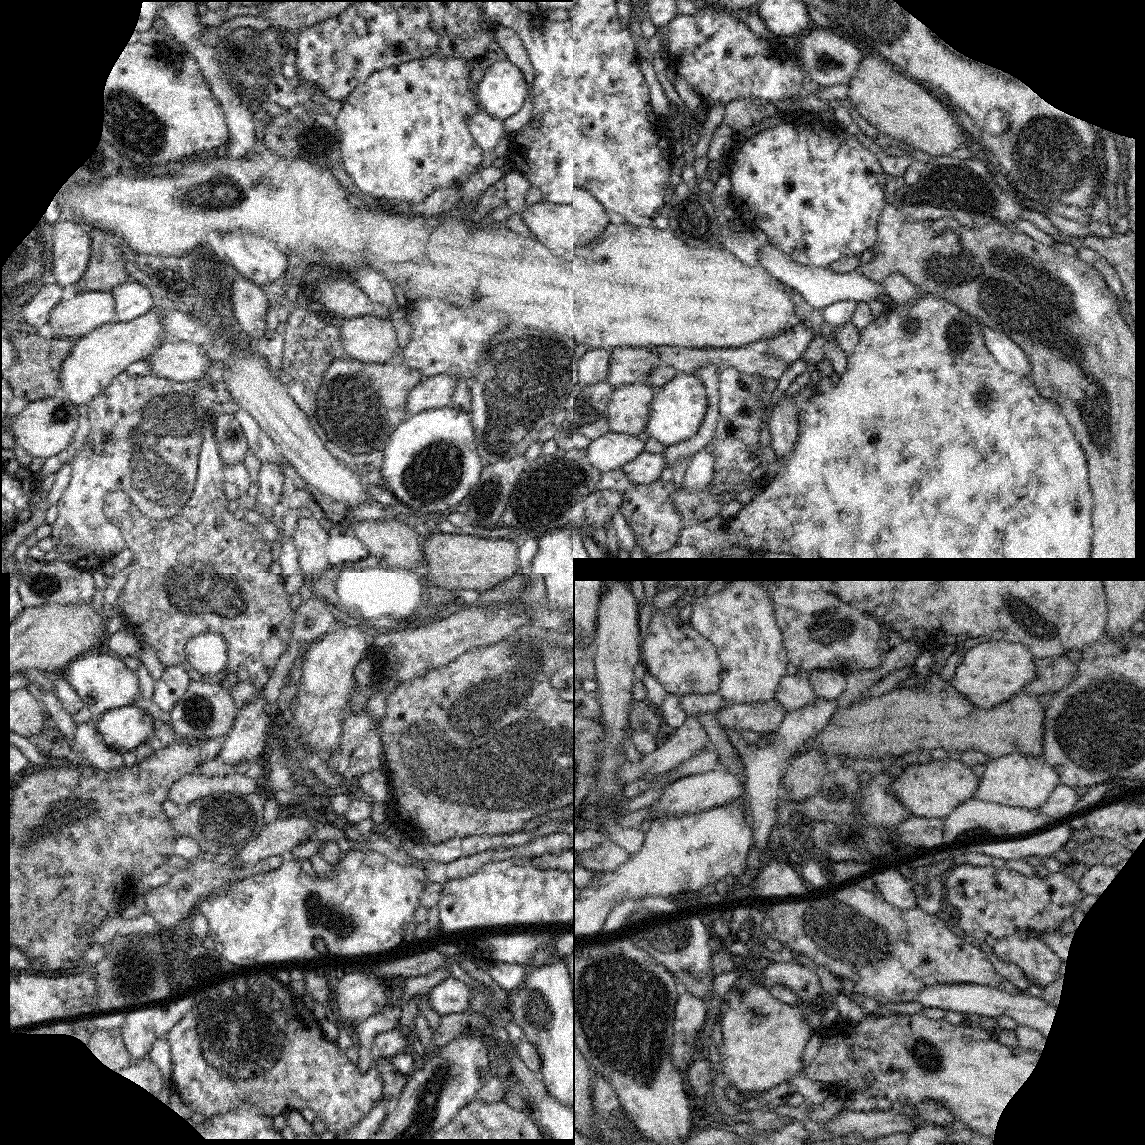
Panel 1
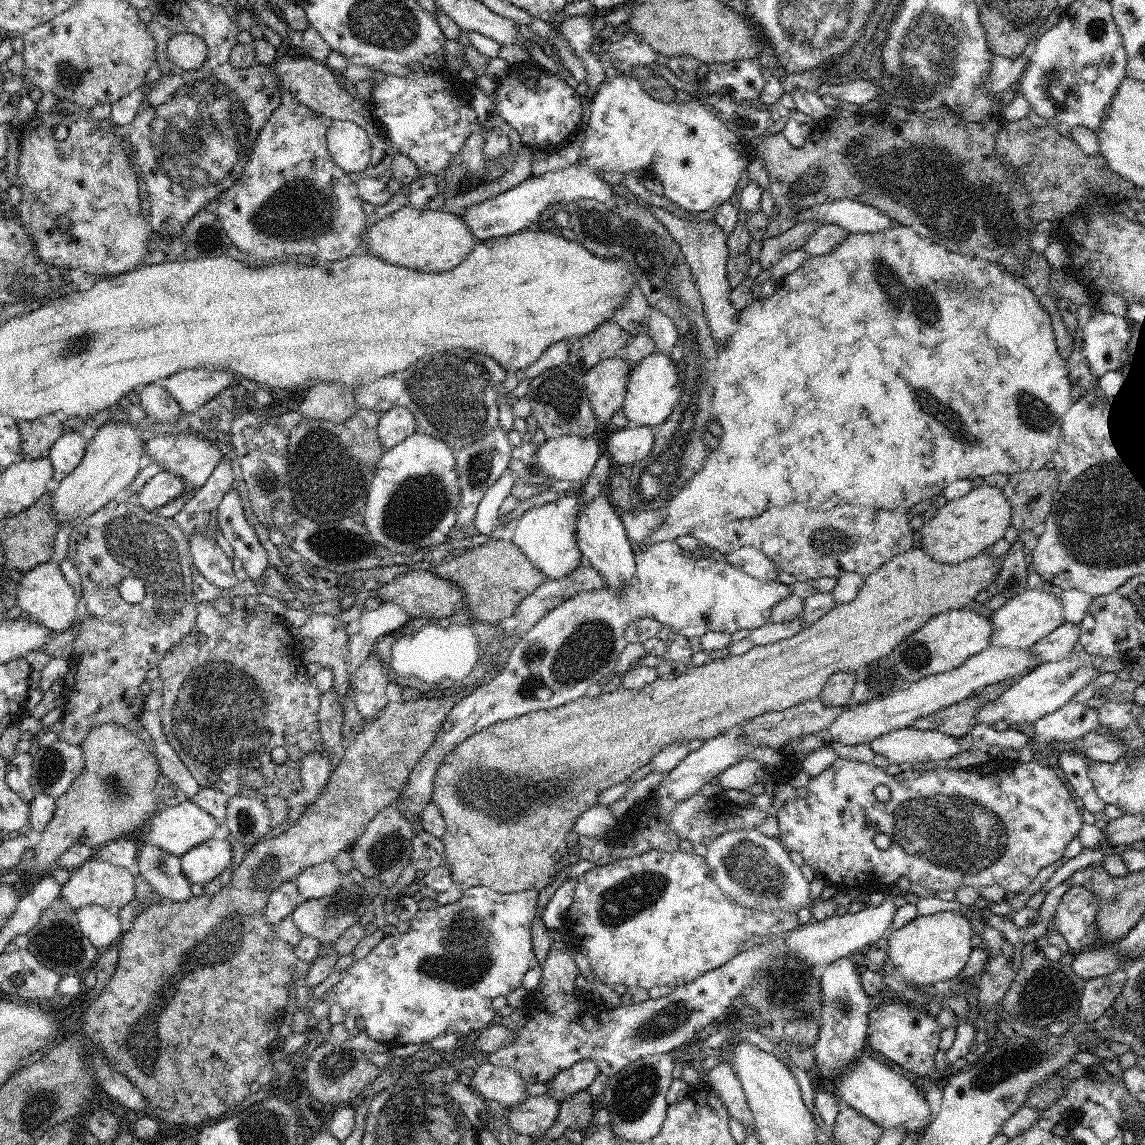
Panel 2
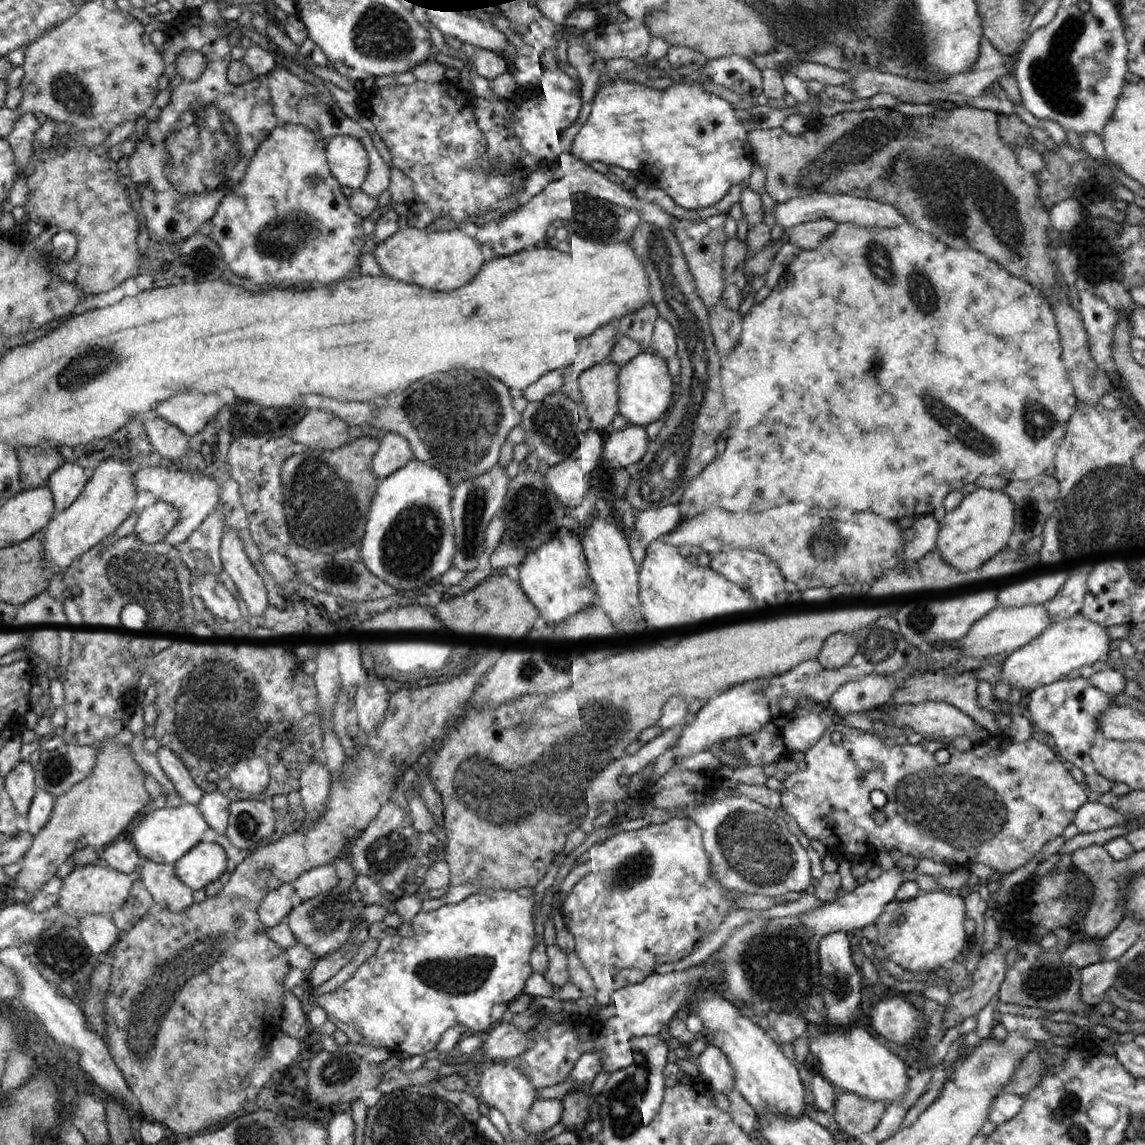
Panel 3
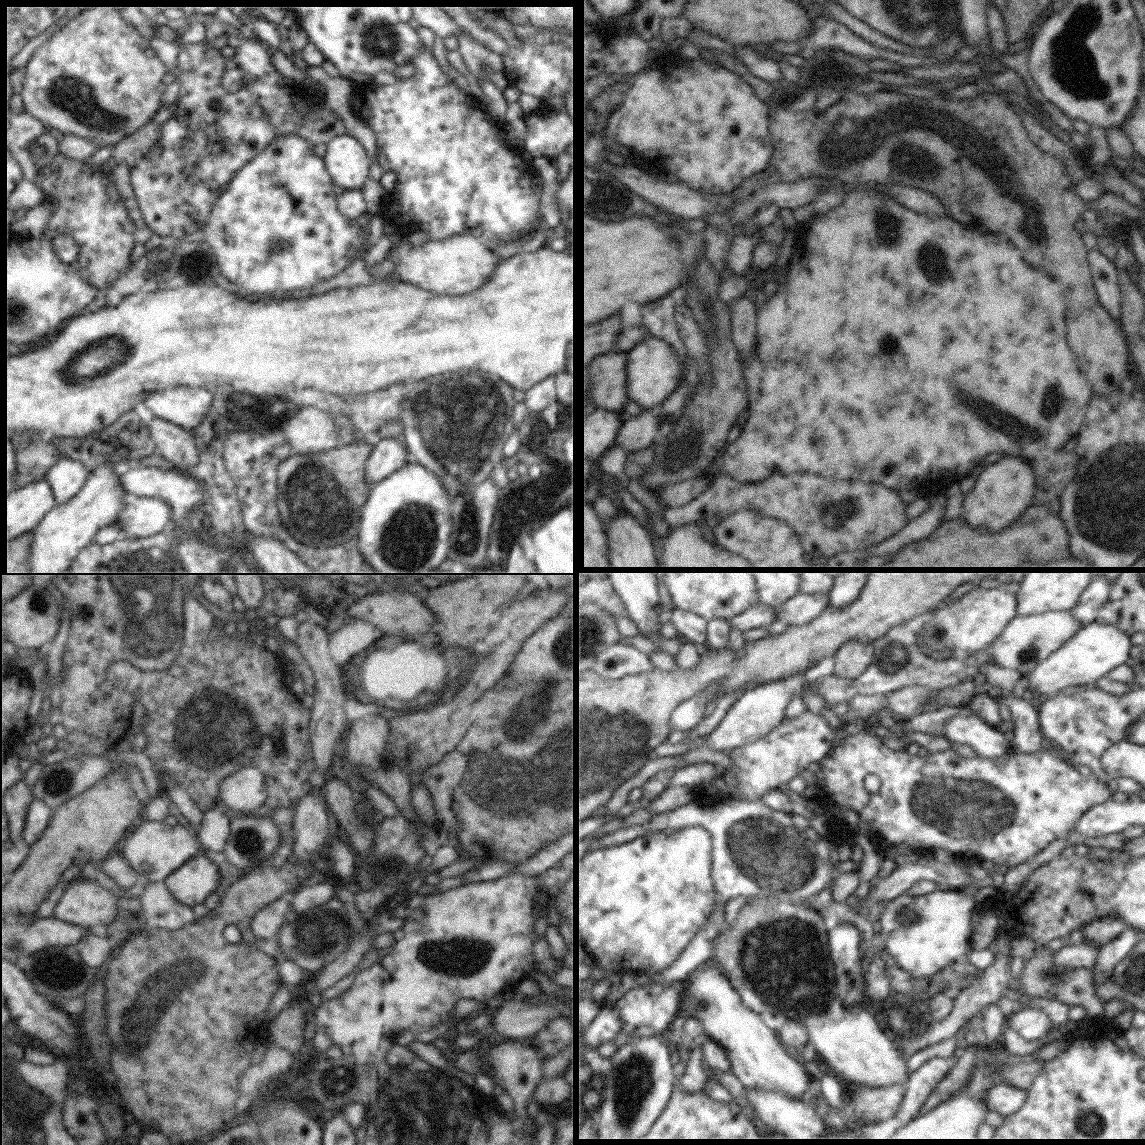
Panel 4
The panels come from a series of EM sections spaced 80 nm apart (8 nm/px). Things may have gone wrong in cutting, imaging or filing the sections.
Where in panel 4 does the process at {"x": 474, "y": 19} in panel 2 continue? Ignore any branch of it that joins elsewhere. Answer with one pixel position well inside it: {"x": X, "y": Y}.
{"x": 439, "y": 21}

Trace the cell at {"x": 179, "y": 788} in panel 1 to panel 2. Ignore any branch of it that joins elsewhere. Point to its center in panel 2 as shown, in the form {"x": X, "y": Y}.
{"x": 283, "y": 901}

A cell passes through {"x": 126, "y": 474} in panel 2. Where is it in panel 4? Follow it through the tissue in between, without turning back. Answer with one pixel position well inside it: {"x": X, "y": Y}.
{"x": 69, "y": 527}

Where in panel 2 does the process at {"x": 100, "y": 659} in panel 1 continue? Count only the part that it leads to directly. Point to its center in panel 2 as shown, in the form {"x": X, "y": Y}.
{"x": 178, "y": 829}

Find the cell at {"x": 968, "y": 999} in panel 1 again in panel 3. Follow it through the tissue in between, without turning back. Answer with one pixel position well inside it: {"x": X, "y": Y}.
{"x": 1092, "y": 817}

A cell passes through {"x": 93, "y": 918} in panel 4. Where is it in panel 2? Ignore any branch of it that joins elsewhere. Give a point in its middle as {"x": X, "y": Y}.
{"x": 97, "y": 882}

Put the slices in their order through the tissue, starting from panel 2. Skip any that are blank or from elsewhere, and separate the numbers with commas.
2, 3, 4, 1

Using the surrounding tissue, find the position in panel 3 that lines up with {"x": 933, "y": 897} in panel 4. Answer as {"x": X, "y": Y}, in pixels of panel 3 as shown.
{"x": 922, "y": 898}

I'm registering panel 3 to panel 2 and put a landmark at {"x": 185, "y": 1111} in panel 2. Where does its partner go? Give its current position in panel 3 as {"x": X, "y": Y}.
{"x": 186, "y": 1117}

